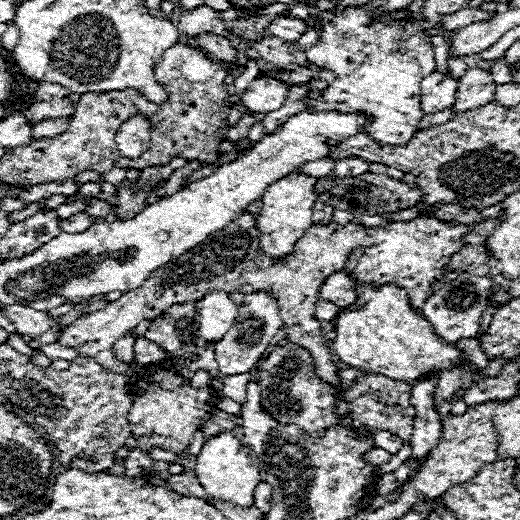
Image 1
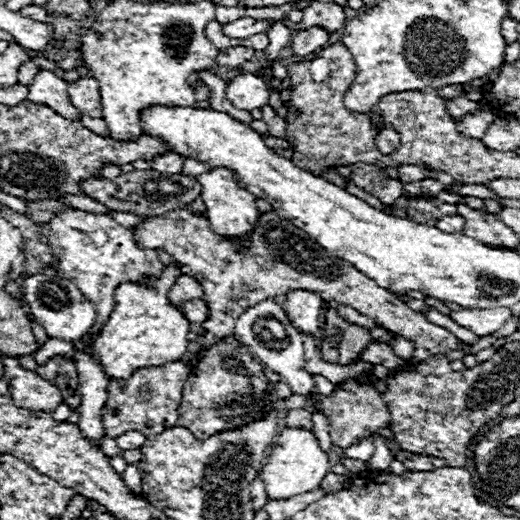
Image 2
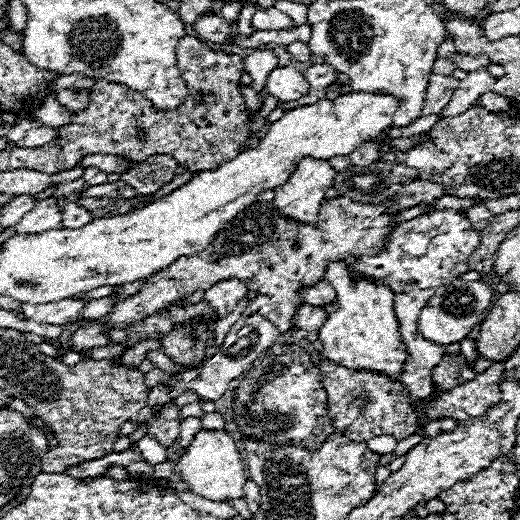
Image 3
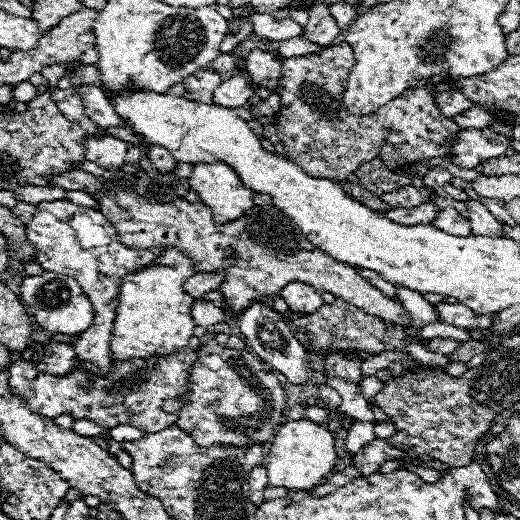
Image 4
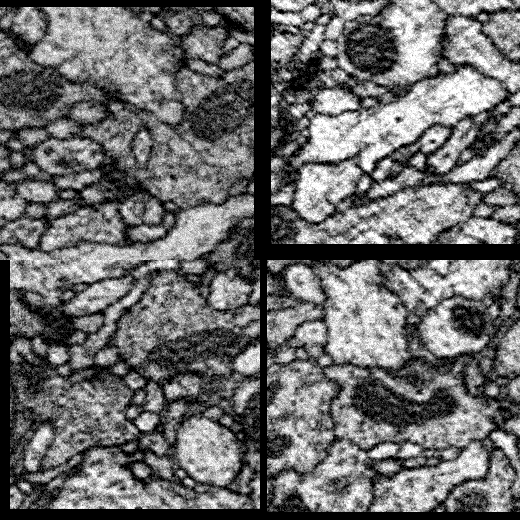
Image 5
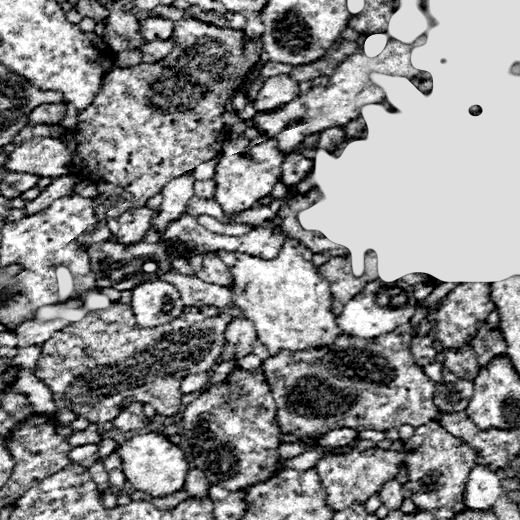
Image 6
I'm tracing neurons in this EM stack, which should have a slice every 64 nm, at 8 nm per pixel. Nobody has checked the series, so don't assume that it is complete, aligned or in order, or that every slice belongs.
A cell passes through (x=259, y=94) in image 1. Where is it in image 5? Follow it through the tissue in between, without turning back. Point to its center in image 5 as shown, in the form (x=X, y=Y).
(x=330, y=102)

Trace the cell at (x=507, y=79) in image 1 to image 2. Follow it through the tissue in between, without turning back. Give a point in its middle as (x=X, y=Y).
(x=27, y=72)

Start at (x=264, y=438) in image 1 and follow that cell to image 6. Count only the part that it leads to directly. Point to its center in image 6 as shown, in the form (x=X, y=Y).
(x=284, y=517)

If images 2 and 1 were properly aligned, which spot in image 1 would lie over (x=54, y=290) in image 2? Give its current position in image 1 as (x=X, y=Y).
(x=465, y=290)

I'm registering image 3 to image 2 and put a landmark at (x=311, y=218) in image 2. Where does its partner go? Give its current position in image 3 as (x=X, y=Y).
(x=217, y=211)

